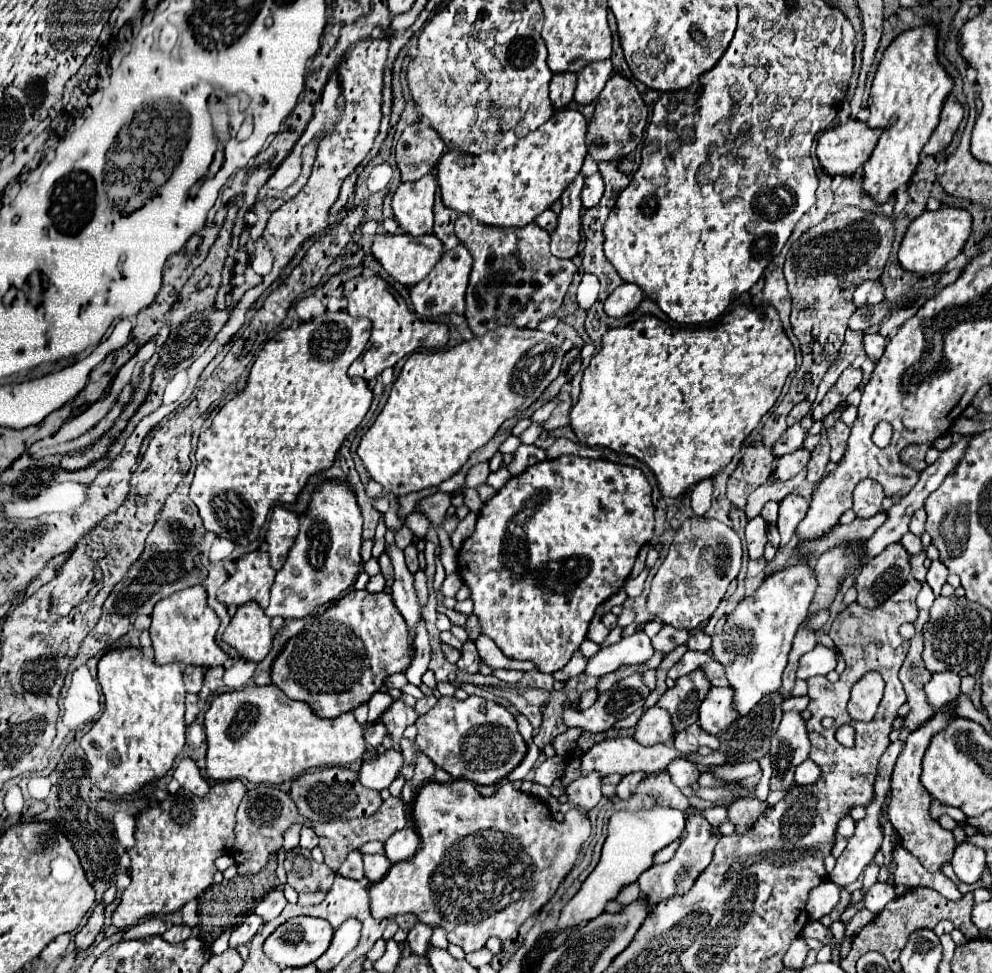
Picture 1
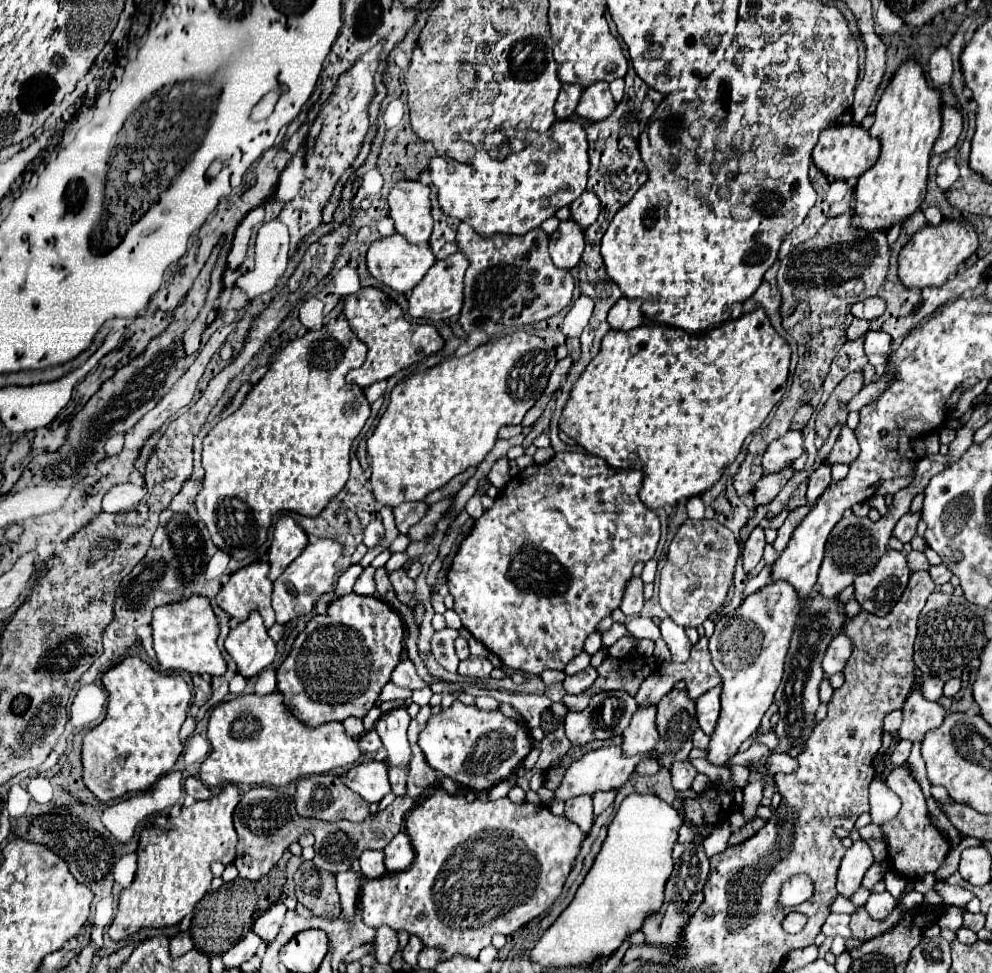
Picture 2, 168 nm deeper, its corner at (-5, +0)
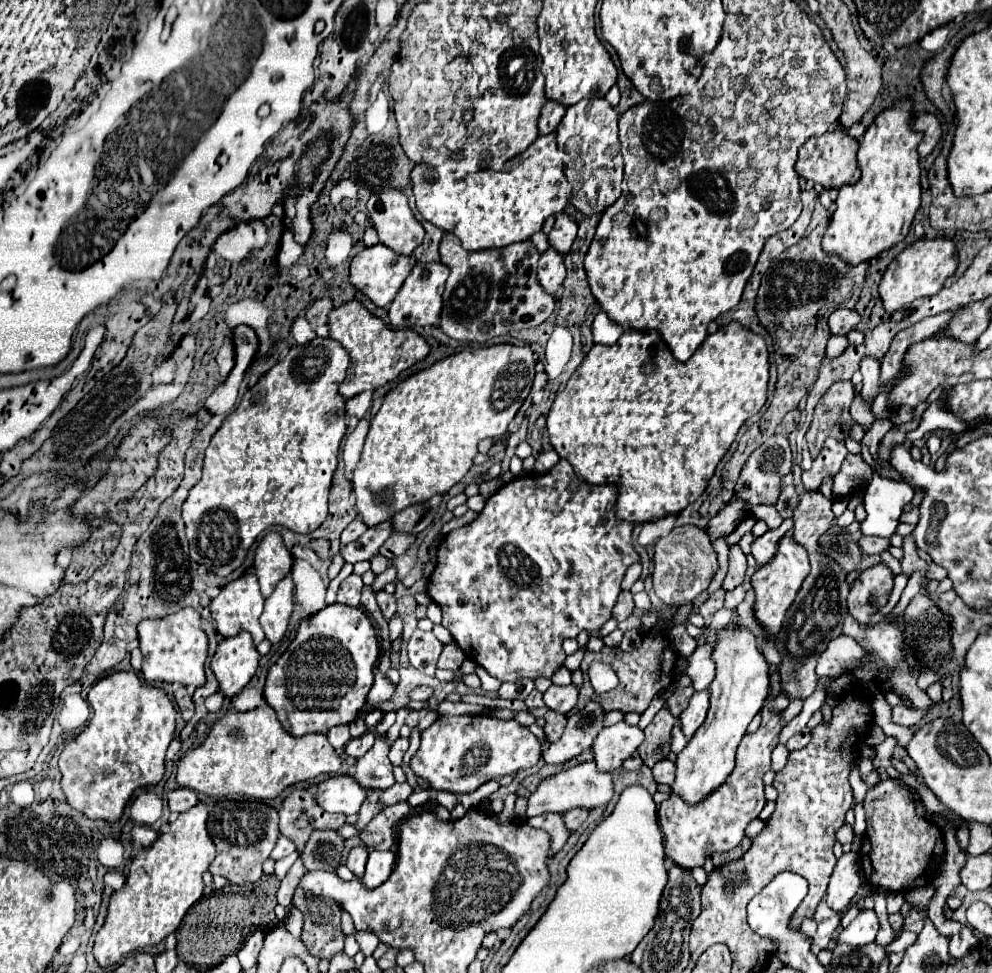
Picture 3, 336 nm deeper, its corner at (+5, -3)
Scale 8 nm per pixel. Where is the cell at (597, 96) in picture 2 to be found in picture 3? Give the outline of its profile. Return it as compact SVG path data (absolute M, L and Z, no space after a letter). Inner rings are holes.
M602 97L582 99L570 105L562 125L556 129L558 145L566 149L570 157L570 169L566 169L566 179L570 181L570 203L582 213L602 213L610 203L620 197L622 185L622 155L618 141L618 113Z

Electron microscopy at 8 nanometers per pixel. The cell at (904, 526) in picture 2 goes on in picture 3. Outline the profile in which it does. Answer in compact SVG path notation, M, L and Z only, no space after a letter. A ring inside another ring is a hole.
M862 537L860 545L862 545L862 551L866 555L872 555L872 553L886 551L890 547L890 539L884 539L884 537Z

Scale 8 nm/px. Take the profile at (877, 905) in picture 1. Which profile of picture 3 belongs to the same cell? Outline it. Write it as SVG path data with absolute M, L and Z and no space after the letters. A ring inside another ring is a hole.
M864 909L860 915L838 935L838 943L846 943L850 947L866 945L876 939L878 933L878 917L874 909Z

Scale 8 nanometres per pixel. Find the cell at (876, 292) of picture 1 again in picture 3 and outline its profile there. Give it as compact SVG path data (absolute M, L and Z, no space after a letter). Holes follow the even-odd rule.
M838 309L830 315L828 319L828 325L830 325L830 331L832 335L840 333L840 335L846 335L850 329L854 329L856 325L860 323L860 315L852 309Z

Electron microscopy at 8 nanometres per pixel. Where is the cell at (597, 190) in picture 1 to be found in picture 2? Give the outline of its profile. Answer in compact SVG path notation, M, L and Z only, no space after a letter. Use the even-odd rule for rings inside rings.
M584 190L584 194L570 206L570 218L582 230L586 230L598 218L598 214L600 214L600 200L596 198L596 194L592 194L588 190Z

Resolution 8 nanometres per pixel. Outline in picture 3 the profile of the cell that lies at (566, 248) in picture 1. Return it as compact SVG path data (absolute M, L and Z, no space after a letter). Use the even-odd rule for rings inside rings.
M548 247L538 261L538 281L542 281L542 287L554 295L564 277L566 277L564 255L558 253L554 247Z

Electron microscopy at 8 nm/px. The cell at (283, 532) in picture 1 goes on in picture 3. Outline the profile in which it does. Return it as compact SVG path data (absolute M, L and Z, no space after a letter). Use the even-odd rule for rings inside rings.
M276 531L264 535L254 557L254 571L264 597L268 597L274 591L276 583L290 571L290 567L292 555L288 553L284 539Z

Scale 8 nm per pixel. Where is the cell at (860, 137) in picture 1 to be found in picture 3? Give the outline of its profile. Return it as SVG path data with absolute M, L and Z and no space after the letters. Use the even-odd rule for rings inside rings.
M836 129L836 131L820 135L820 137L810 137L800 149L796 173L826 189L830 189L830 187L838 189L846 183L856 183L860 179L856 153L858 153L858 141L854 137L850 137L844 129Z

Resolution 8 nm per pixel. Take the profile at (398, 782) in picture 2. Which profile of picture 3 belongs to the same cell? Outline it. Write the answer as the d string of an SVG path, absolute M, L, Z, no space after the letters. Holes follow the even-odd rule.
M370 789L370 793L368 793L368 797L366 797L366 801L364 801L362 809L360 809L360 813L358 813L358 821L356 821L358 831L364 829L364 827L368 825L368 821L370 821L370 819L380 811L380 809L382 809L380 795L382 795L380 789Z

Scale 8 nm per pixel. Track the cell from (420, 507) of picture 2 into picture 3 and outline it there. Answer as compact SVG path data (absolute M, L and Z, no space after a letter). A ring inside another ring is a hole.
M392 519L382 521L380 525L370 527L358 541L342 547L342 557L346 559L346 563L356 563L356 561L368 561L372 555L378 553L378 549L384 545L384 541L394 533L394 525Z

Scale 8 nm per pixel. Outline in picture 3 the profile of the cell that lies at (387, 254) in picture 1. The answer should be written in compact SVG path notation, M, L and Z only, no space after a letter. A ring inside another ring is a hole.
M378 243L378 245L366 247L364 251L360 251L352 259L352 263L350 263L350 283L354 287L358 287L364 295L368 295L378 307L388 307L392 303L392 299L396 297L396 293L400 291L406 277L410 275L410 271L412 271L410 257L398 255L390 247Z

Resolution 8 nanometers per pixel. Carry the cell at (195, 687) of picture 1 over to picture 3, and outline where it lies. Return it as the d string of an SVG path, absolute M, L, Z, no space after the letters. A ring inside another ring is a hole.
M178 687L178 689L174 691L174 699L176 699L176 705L178 705L180 711L182 711L184 721L190 721L192 715L194 715L194 703L192 703L190 691L188 691L186 687Z

